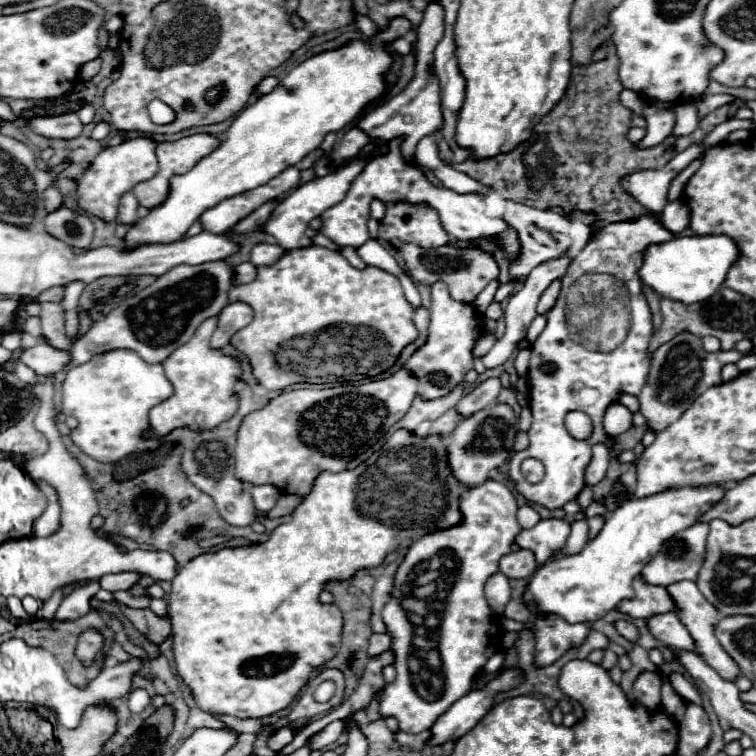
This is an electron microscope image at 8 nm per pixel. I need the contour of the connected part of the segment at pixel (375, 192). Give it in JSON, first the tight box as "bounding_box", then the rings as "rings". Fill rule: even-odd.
{"bounding_box":[320,141,518,259],"rings":[[[388,141],[388,153],[384,157],[376,157],[376,161],[368,161],[364,165],[364,173],[352,181],[352,189],[348,189],[348,197],[340,201],[340,205],[332,205],[332,209],[326,209],[320,219],[322,219],[322,229],[328,239],[342,247],[360,247],[370,239],[368,235],[368,219],[370,219],[370,203],[374,199],[380,199],[384,205],[394,205],[396,201],[408,201],[410,205],[430,205],[432,209],[438,211],[440,223],[444,225],[444,231],[448,235],[454,235],[456,239],[478,239],[478,237],[496,237],[500,239],[500,245],[504,251],[514,259],[518,255],[518,235],[514,229],[510,229],[502,219],[492,219],[486,215],[486,205],[480,195],[468,193],[460,195],[452,189],[446,189],[442,185],[434,185],[428,181],[424,175],[424,169],[416,165],[416,159],[404,161],[400,153],[400,141]]]}

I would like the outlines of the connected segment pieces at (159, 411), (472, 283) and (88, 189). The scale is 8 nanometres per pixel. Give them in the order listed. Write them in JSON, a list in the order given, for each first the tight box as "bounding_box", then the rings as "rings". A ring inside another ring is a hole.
[{"bounding_box":[150,316,240,437],"rings":[[[216,316],[200,323],[194,337],[186,345],[176,349],[162,363],[168,381],[172,381],[174,395],[150,409],[150,427],[154,429],[156,437],[162,437],[168,431],[182,425],[200,431],[212,429],[236,413],[238,401],[234,397],[234,383],[240,377],[240,365],[232,357],[222,355],[222,351],[210,349],[210,337],[216,330],[217,324]]]},{"bounding_box":[398,243,500,303],"rings":[[[400,243],[398,251],[402,253],[402,257],[406,261],[406,271],[414,281],[418,281],[422,285],[432,285],[436,281],[444,281],[450,289],[450,295],[456,301],[464,301],[464,303],[472,303],[482,293],[482,289],[492,279],[498,279],[498,275],[500,275],[500,267],[498,267],[498,261],[494,259],[494,255],[480,247],[462,249],[462,247],[454,247],[454,245],[442,245],[436,249],[424,249],[418,245]]]},{"bounding_box":[76,135,158,221],"rings":[[[144,135],[134,139],[126,139],[116,147],[106,147],[98,153],[98,157],[84,169],[84,173],[76,179],[78,185],[78,207],[86,213],[102,221],[116,221],[118,217],[118,201],[126,191],[132,191],[136,183],[146,181],[156,175],[158,161],[156,161],[156,141]]]}]

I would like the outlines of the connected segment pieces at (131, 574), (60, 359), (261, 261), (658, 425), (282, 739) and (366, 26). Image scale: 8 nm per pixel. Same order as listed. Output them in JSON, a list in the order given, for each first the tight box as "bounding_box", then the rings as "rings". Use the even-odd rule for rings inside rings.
[{"bounding_box":[100,571,144,593],"rings":[[[120,571],[120,573],[114,573],[114,575],[104,575],[100,579],[100,587],[114,593],[114,591],[130,591],[138,581],[140,577],[144,577],[142,573],[136,573],[136,571]]]},{"bounding_box":[20,343,72,375],"rings":[[[38,343],[30,349],[24,349],[20,359],[36,371],[36,375],[50,375],[62,371],[72,361],[70,349],[56,349],[48,343]]]},{"bounding_box":[250,243,285,265],"rings":[[[258,243],[250,253],[250,263],[252,265],[272,265],[283,254],[285,250],[277,244]]]},{"bounding_box":[638,333,742,433],"rings":[[[678,333],[672,341],[664,343],[652,357],[652,367],[648,375],[648,383],[638,395],[640,399],[640,413],[648,419],[648,427],[660,433],[666,429],[672,421],[676,421],[686,407],[708,387],[720,385],[720,369],[726,363],[738,363],[742,359],[742,353],[736,349],[728,351],[726,355],[710,355],[702,347],[700,337],[692,337],[692,333]]]},{"bounding_box":[268,727,294,749],"rings":[[[284,727],[284,729],[278,729],[274,733],[268,735],[268,743],[270,743],[270,749],[282,749],[284,745],[288,745],[294,737],[294,731],[290,727]]]},{"bounding_box":[354,15,378,37],"rings":[[[356,15],[354,23],[356,23],[356,27],[364,33],[364,37],[374,37],[374,33],[378,31],[378,27],[376,27],[366,15]]]}]

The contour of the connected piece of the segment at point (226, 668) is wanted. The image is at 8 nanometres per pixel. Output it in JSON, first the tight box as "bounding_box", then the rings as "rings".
{"bounding_box":[170,429,464,717],"rings":[[[402,429],[400,431],[400,435],[392,435],[390,437],[390,441],[388,441],[388,445],[384,447],[384,449],[378,449],[378,451],[374,451],[364,463],[360,463],[356,469],[346,469],[346,471],[340,471],[340,473],[332,473],[332,471],[324,471],[324,473],[320,473],[318,477],[316,477],[316,481],[314,481],[314,487],[312,487],[312,491],[304,497],[304,501],[294,509],[294,513],[292,513],[292,519],[290,521],[286,521],[284,525],[280,525],[280,527],[276,527],[274,531],[272,531],[272,535],[270,535],[270,539],[266,541],[266,543],[260,543],[260,545],[250,545],[250,547],[234,547],[234,549],[220,549],[220,551],[216,551],[216,553],[204,553],[204,555],[198,555],[196,559],[192,559],[190,563],[186,563],[180,571],[178,571],[178,575],[174,577],[174,581],[172,581],[172,591],[170,591],[170,625],[172,625],[172,641],[174,641],[174,655],[176,655],[176,667],[178,667],[178,671],[180,671],[180,677],[184,679],[184,683],[192,689],[192,693],[194,693],[194,699],[196,699],[196,703],[198,703],[198,707],[202,709],[202,711],[210,711],[210,713],[214,713],[214,715],[234,715],[234,717],[268,717],[268,715],[274,715],[274,713],[278,713],[278,711],[282,711],[282,709],[286,709],[296,697],[298,697],[298,693],[300,693],[300,689],[308,683],[308,679],[310,679],[310,673],[316,669],[316,667],[320,667],[320,665],[324,665],[326,661],[330,661],[336,653],[338,653],[338,649],[340,649],[340,635],[342,635],[342,613],[340,613],[340,609],[336,607],[336,605],[324,605],[324,603],[320,603],[318,601],[318,595],[320,595],[320,591],[322,591],[322,583],[324,581],[330,581],[330,579],[348,579],[348,577],[352,577],[358,569],[364,569],[364,567],[378,567],[382,561],[384,561],[384,557],[388,555],[388,553],[392,553],[404,539],[414,539],[414,537],[418,537],[418,529],[428,529],[428,531],[424,531],[424,533],[430,533],[430,531],[440,531],[440,529],[450,529],[452,525],[460,525],[460,521],[464,519],[464,515],[460,513],[460,481],[456,481],[456,475],[452,473],[452,469],[448,469],[448,451],[446,451],[446,445],[444,445],[444,439],[440,437],[440,435],[428,435],[428,437],[418,437],[418,435],[414,435],[414,433],[408,433],[406,429]]]}

